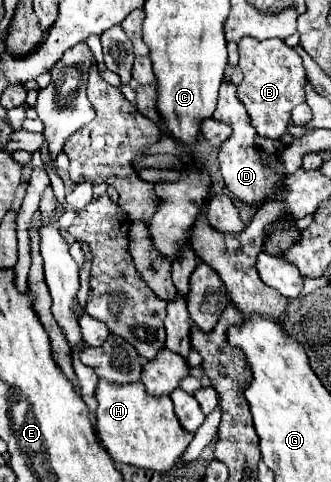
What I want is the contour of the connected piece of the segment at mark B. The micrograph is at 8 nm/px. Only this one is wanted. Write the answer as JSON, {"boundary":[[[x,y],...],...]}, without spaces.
{"boundary":[[[244,36],[238,42],[238,50],[238,66],[244,74],[244,80],[240,82],[236,96],[244,104],[250,116],[250,124],[256,128],[258,134],[266,138],[280,138],[282,134],[286,134],[292,108],[304,102],[306,72],[302,66],[302,58],[298,56],[298,52],[294,52],[294,48],[286,46],[286,42],[278,38],[258,42],[250,36]]]}

